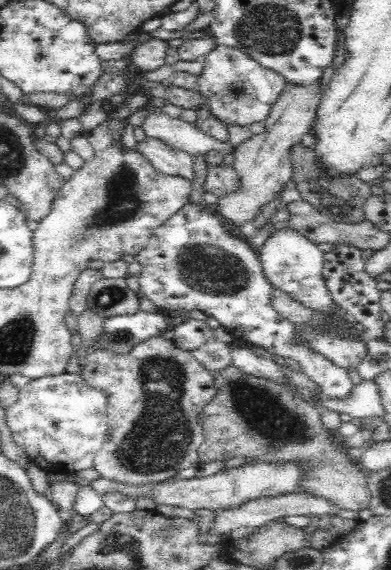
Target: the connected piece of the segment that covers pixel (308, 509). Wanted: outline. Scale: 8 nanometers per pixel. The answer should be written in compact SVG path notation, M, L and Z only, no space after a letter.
M299 492L284 494L284 495L272 495L270 497L254 497L244 501L242 505L234 505L234 507L220 507L220 509L214 509L211 514L214 514L214 523L211 524L212 529L222 535L222 533L230 533L234 529L240 529L240 527L260 527L265 523L271 522L279 517L288 516L324 516L333 514L336 516L340 509L336 508L334 504L330 504L324 499L316 499L310 495L300 494Z

